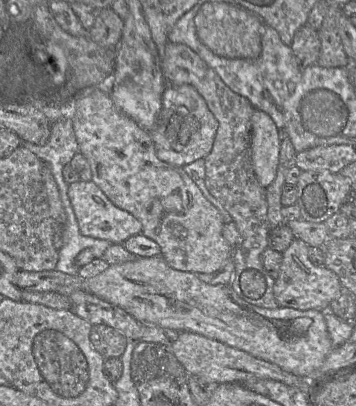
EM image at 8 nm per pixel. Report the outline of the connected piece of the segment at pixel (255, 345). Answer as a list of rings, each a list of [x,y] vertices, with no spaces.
[[[162,256],[137,257],[133,261],[109,265],[102,273],[84,280],[83,290],[120,307],[143,325],[196,333],[273,363],[286,372],[308,380],[317,374],[317,370],[334,348],[324,312],[288,307],[268,309],[252,305],[240,298],[229,285],[207,284],[194,273],[173,269]]]

